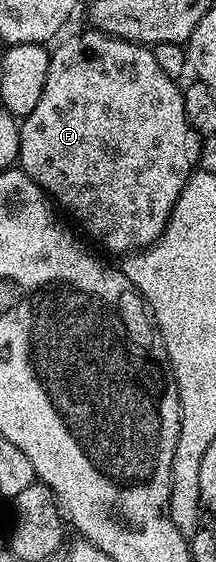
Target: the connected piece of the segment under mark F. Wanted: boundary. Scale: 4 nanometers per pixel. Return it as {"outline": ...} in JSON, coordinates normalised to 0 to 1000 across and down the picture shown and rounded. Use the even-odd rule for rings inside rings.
{"outline":[[[398,55],[370,64],[319,66],[273,87],[236,93],[208,160],[190,160],[190,176],[153,194],[153,203],[102,208],[88,221],[79,292],[134,319],[171,324],[171,331],[199,336],[296,379],[310,375],[468,440],[500,441],[514,448],[551,448],[546,452],[620,452],[699,440],[745,423],[838,338],[856,338],[870,317],[907,304],[921,290],[921,242],[884,228],[875,210],[856,203],[847,157],[792,144],[787,132],[736,116],[736,107],[699,94],[713,91],[694,84],[616,78],[602,71],[542,71],[523,64],[491,64],[477,57]]]}

